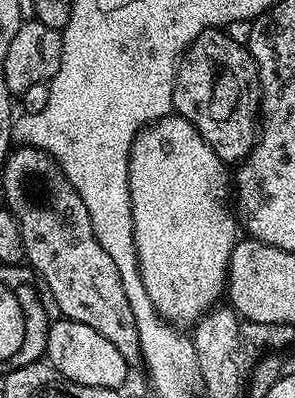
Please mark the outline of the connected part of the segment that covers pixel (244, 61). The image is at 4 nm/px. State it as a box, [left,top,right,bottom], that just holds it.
[172,28,261,166]

